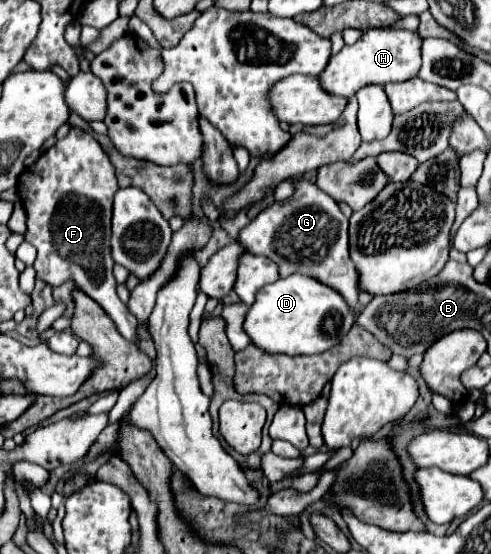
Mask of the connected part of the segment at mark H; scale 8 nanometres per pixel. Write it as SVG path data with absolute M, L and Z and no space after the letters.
M372 29L372 33L364 33L364 37L360 37L354 45L344 45L340 49L340 53L332 55L326 69L318 75L318 81L326 93L350 99L362 85L370 85L370 83L386 85L386 83L394 83L394 81L406 81L406 79L416 77L418 69L420 69L420 37L418 37L418 33L404 33L402 29Z

